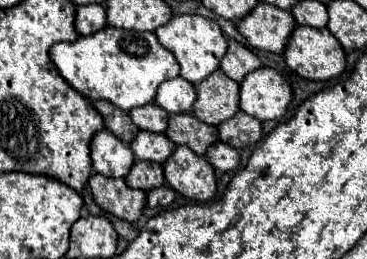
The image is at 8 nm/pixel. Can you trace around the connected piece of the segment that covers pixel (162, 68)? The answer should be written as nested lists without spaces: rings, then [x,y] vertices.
[[[114,27],[86,37],[78,37],[74,43],[56,43],[50,49],[50,57],[60,75],[90,101],[106,99],[122,111],[152,103],[160,83],[180,77],[180,65],[174,55],[164,49],[156,33],[134,33]]]

